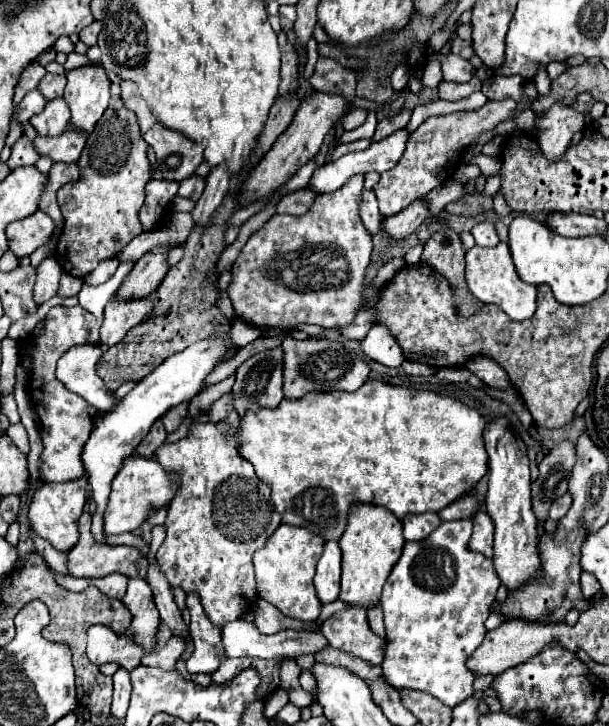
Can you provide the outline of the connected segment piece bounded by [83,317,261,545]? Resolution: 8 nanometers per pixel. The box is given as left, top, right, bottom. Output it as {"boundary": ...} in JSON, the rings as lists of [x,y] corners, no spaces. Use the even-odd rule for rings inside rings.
{"boundary":[[[235,317],[231,321],[231,329],[229,329],[227,337],[223,337],[223,335],[207,337],[207,339],[201,339],[201,341],[189,345],[187,349],[167,357],[165,363],[161,363],[157,369],[153,369],[145,379],[141,379],[135,385],[135,389],[131,393],[127,393],[119,401],[117,409],[111,409],[109,413],[105,413],[97,419],[95,429],[83,447],[83,465],[87,471],[89,485],[93,489],[93,499],[97,503],[97,511],[91,515],[91,533],[97,543],[101,543],[101,545],[105,543],[103,511],[105,511],[107,497],[109,497],[109,481],[113,481],[117,469],[121,467],[121,461],[125,457],[133,455],[135,447],[145,439],[145,433],[149,431],[149,427],[153,425],[155,419],[159,419],[171,407],[175,407],[183,401],[191,401],[203,389],[205,377],[223,361],[223,357],[227,353],[245,347],[247,343],[255,341],[257,337],[261,337],[261,331],[255,325],[249,325],[247,321]],[[225,339],[229,339],[231,345],[225,345]]]}

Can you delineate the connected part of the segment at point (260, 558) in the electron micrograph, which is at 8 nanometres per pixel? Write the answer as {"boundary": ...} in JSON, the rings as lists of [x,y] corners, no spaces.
{"boundary":[[[281,525],[273,537],[265,543],[263,551],[257,551],[253,555],[253,567],[255,567],[255,579],[257,579],[257,595],[271,605],[275,605],[283,615],[301,619],[301,621],[313,621],[321,613],[321,601],[317,599],[315,587],[313,587],[313,575],[315,565],[323,553],[325,539],[303,529],[303,527],[291,527]]]}

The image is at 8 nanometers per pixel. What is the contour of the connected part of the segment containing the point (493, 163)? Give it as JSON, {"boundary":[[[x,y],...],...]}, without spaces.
{"boundary":[[[475,155],[471,161],[465,161],[465,163],[479,165],[479,169],[481,169],[481,173],[483,173],[485,177],[489,177],[489,175],[495,173],[495,171],[499,171],[499,167],[501,167],[501,161],[497,161],[497,159],[493,159],[493,157],[485,157],[485,155]]]}

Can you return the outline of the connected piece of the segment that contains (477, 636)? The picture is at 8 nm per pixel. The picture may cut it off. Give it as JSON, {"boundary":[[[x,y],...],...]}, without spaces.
{"boundary":[[[443,521],[429,537],[421,541],[405,541],[403,553],[389,573],[381,593],[387,629],[385,659],[381,663],[385,681],[399,691],[415,689],[431,693],[449,707],[455,707],[473,695],[475,673],[467,669],[467,659],[487,635],[485,621],[501,585],[497,573],[493,573],[493,561],[469,549],[469,537],[471,521]]]}

